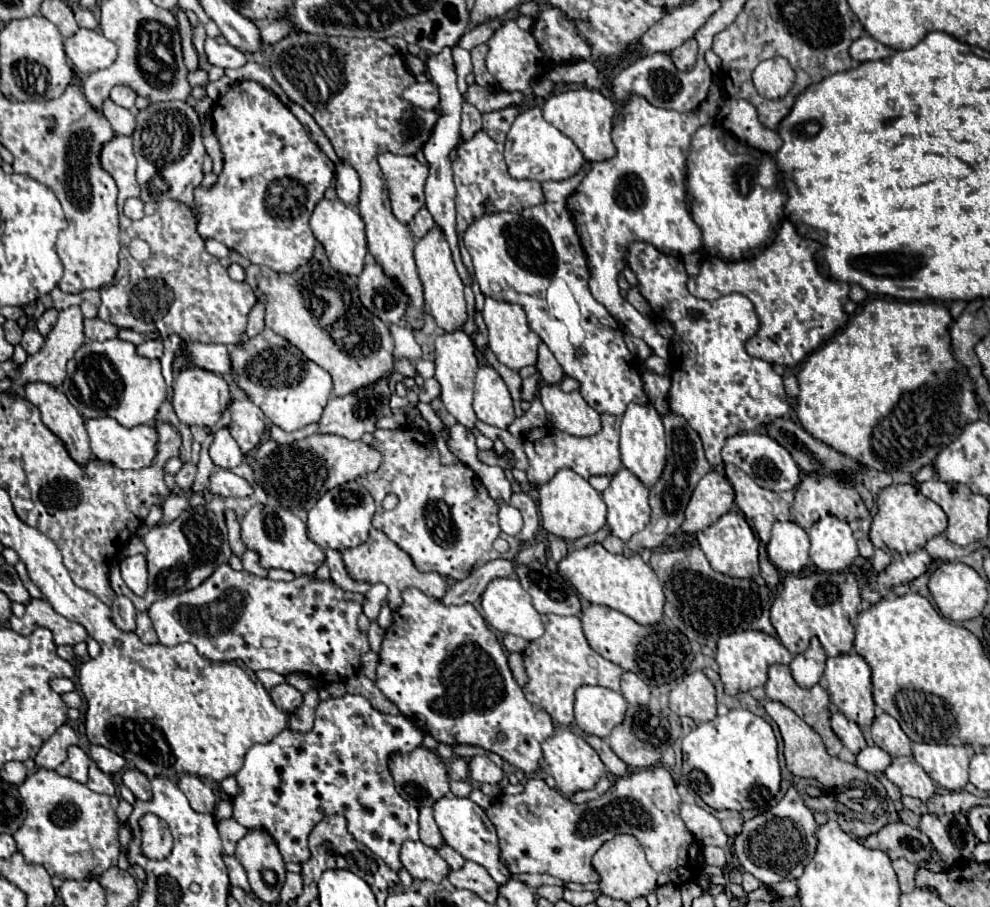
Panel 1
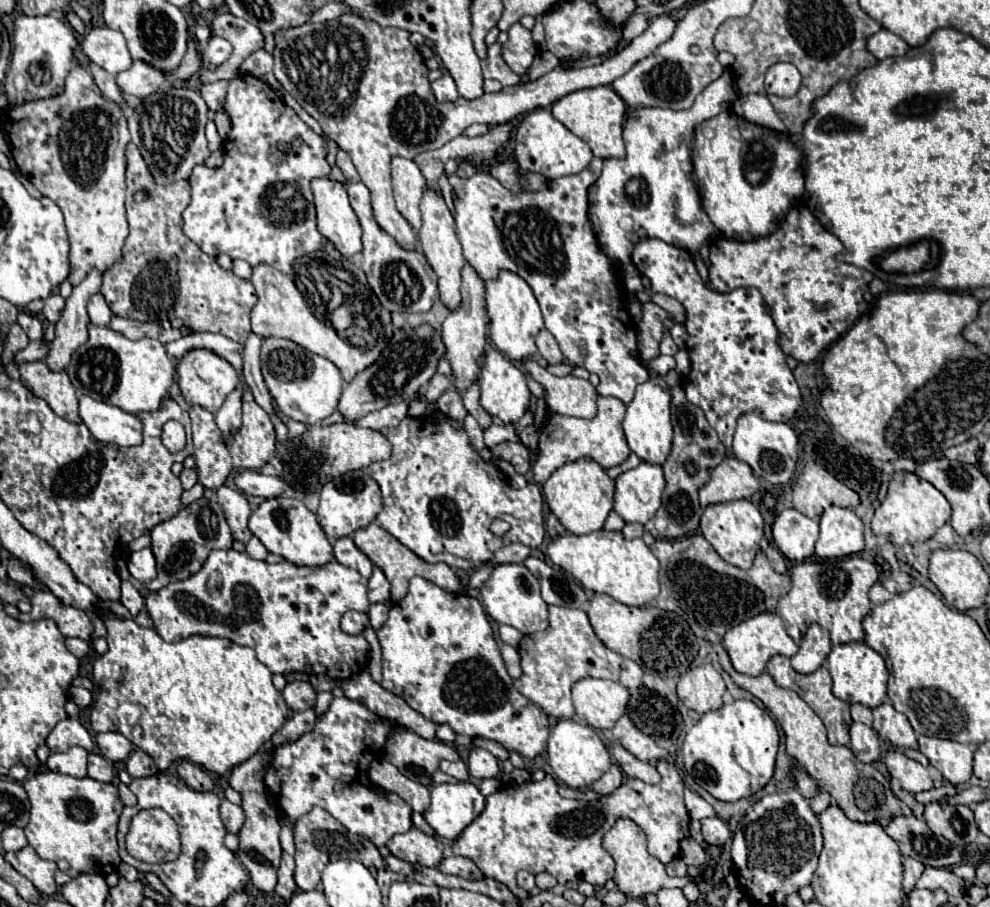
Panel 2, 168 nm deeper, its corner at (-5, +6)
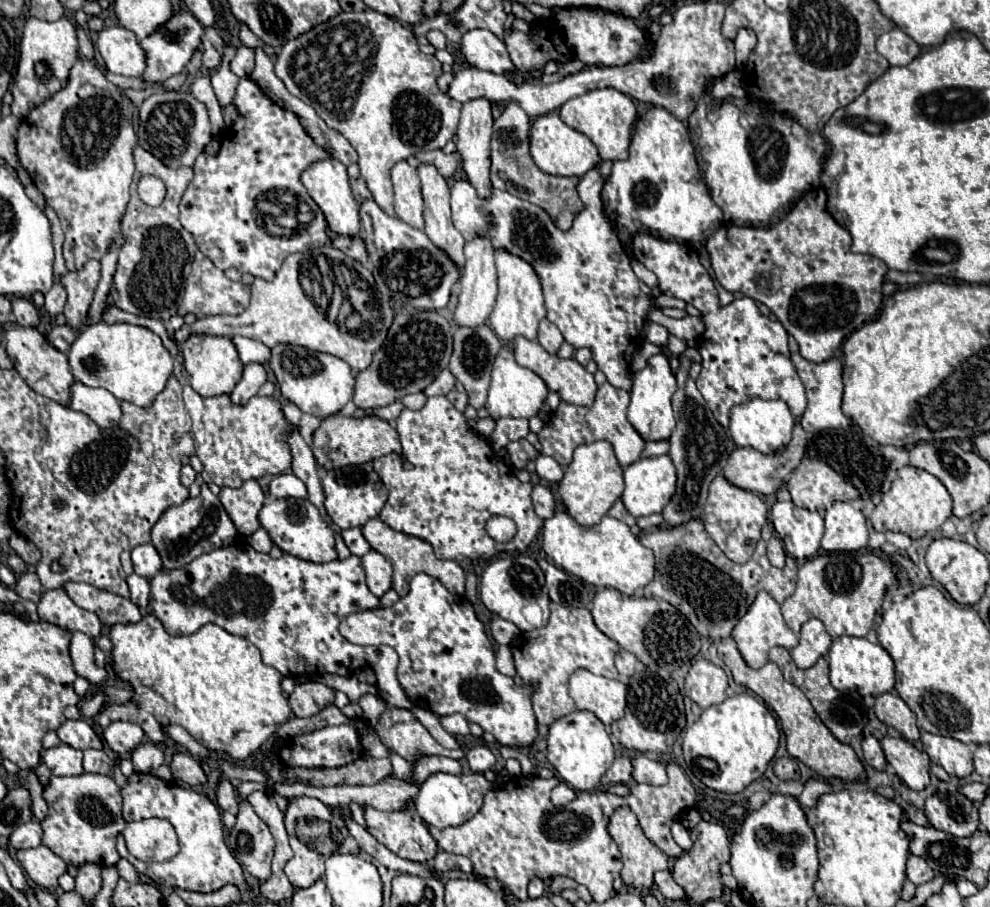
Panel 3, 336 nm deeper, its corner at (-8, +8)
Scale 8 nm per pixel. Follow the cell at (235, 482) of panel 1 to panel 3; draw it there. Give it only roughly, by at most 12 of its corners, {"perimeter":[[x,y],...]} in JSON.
{"perimeter":[[293,472],[275,476],[275,498],[305,498],[305,484]]}

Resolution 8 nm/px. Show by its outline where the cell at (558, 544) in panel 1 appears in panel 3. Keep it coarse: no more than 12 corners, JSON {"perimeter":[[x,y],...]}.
{"perimeter":[[535,484],[531,498],[539,518],[555,514],[555,496]]}

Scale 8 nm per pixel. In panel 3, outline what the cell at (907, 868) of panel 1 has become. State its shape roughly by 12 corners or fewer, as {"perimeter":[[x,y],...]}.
{"perimeter":[[909,856],[907,878],[925,884],[933,870],[921,856]]}

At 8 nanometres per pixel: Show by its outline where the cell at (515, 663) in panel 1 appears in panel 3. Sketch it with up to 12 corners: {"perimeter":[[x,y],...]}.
{"perimeter":[[509,646],[497,650],[497,670],[505,676],[515,676]]}

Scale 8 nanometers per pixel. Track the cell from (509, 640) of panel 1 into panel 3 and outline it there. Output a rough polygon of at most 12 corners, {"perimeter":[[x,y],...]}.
{"perimeter":[[491,618],[489,630],[497,644],[509,644],[519,634],[513,622]]}

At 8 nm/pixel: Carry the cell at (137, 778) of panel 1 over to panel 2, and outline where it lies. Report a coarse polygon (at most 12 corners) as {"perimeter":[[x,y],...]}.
{"perimeter":[[134,750],[126,770],[132,778],[148,778],[158,772],[152,758]]}

